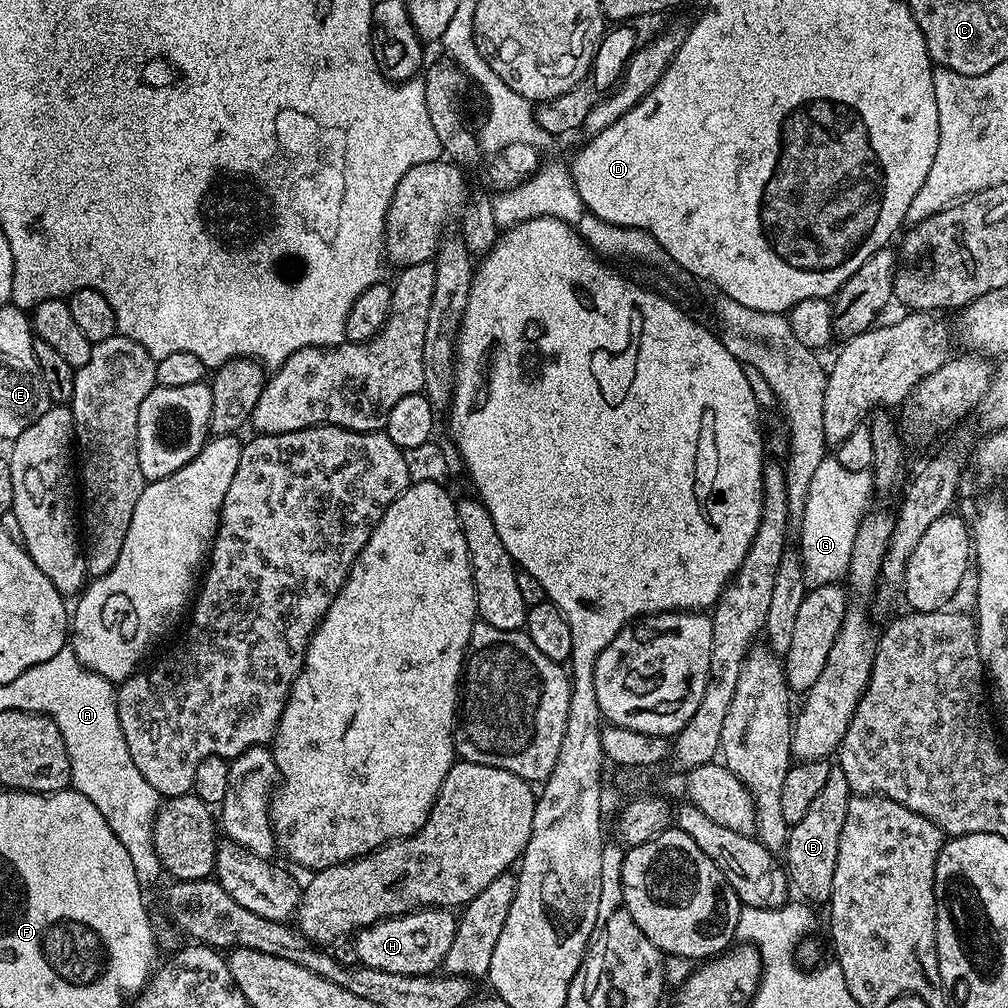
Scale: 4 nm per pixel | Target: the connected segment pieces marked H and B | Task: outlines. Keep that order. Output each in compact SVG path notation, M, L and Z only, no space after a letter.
M418 908L404 916L379 920L355 933L357 961L366 968L386 970L386 974L426 976L435 973L443 965L446 954L450 954L450 946L454 946L457 923L457 913L447 908Z
M833 766L830 778L826 778L826 786L822 786L822 791L815 796L814 803L810 805L810 810L806 810L802 822L793 824L788 829L788 842L782 852L788 878L791 887L795 891L797 888L805 896L801 897L813 905L827 905L831 901L834 866L838 862L838 838L842 834L842 822L846 822L846 806L853 795L850 782L846 782L846 774L842 774L839 766Z

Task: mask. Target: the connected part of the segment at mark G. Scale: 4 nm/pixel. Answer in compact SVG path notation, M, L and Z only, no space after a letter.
M826 454L821 465L814 470L813 481L810 482L809 493L807 494L807 500L804 503L803 518L798 525L798 531L800 531L800 552L798 551L798 558L803 566L803 582L806 590L816 589L818 586L822 585L839 583L847 575L850 556L853 553L854 540L857 537L858 526L860 525L861 518L867 515L867 512L871 507L869 504L871 498L874 498L873 489L874 479L869 471L847 471L841 466L834 454Z

